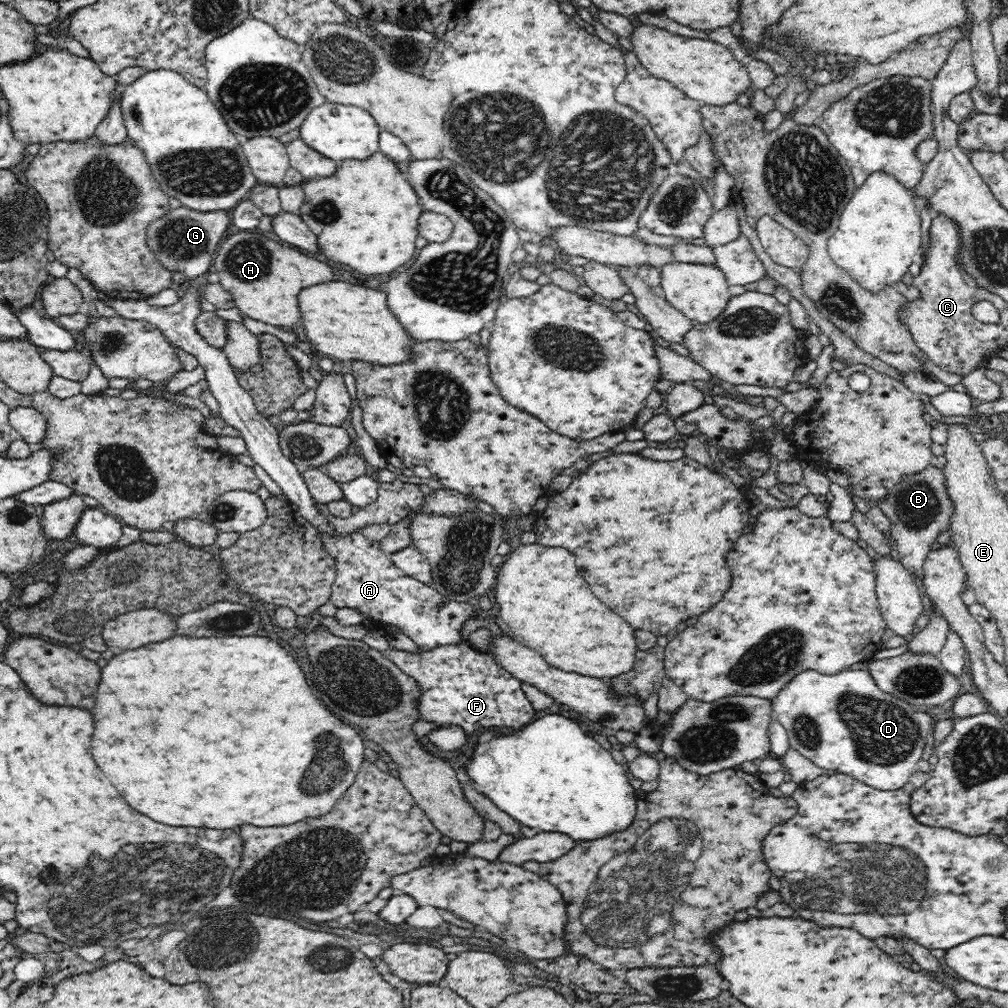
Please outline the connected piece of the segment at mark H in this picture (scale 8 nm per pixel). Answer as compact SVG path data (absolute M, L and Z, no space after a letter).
M240 230L225 238L213 256L211 270L218 274L220 284L232 293L235 306L248 319L298 335L301 335L303 319L298 306L300 292L304 288L336 280L330 264L320 262L311 253L270 240L255 230Z

